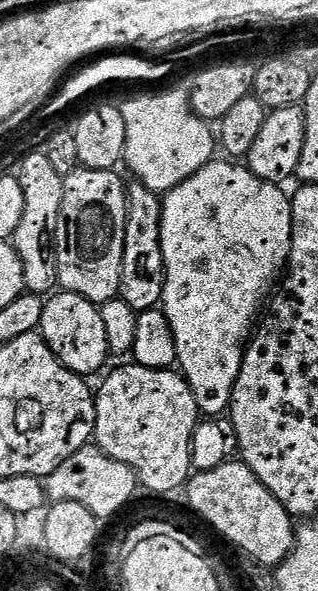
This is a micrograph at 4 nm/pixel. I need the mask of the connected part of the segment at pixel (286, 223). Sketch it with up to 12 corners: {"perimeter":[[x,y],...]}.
{"perimeter":[[209,162],[162,198],[162,309],[204,416],[292,252],[292,203]]}

